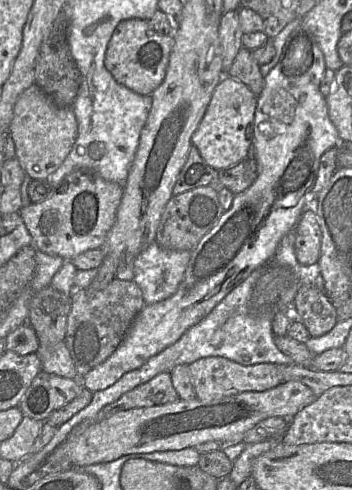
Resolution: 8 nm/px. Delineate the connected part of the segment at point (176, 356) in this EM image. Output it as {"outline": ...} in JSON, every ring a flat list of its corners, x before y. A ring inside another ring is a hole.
{"outline":[[291,230,281,239,276,252,264,265,255,269,229,291,201,321,190,327,174,344,150,357,141,367,126,372,108,388,93,392,91,402,58,427,53,438,40,452,51,449,52,453,67,439,76,425,94,417,103,407,157,374,170,373,177,365,190,365,198,359,209,356,224,357,245,366,260,363,291,364,292,360,275,345,272,321,278,312,291,308,295,295,304,282,318,284,320,281,317,263,311,266,299,264,295,255,294,242,295,231]]}

